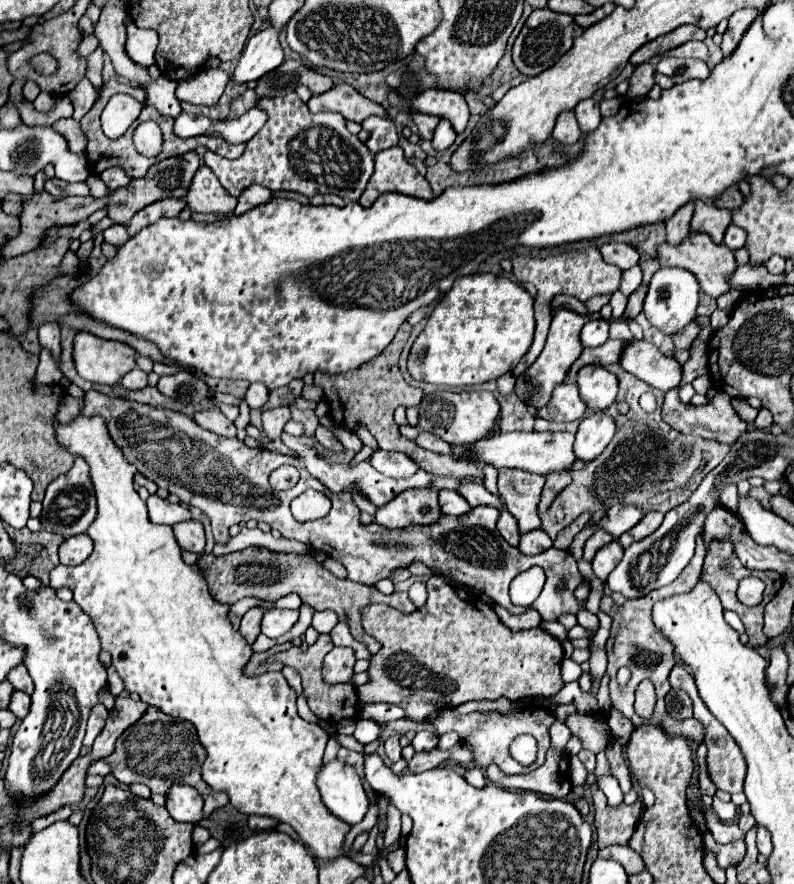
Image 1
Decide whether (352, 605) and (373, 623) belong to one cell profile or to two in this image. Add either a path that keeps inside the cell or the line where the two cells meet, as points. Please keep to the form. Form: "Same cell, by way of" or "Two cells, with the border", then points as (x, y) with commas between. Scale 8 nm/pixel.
Two cells, with the border (380, 650), (380, 642), (373, 636), (366, 634), (366, 631), (363, 629), (362, 610), (372, 604), (385, 604), (398, 610)

